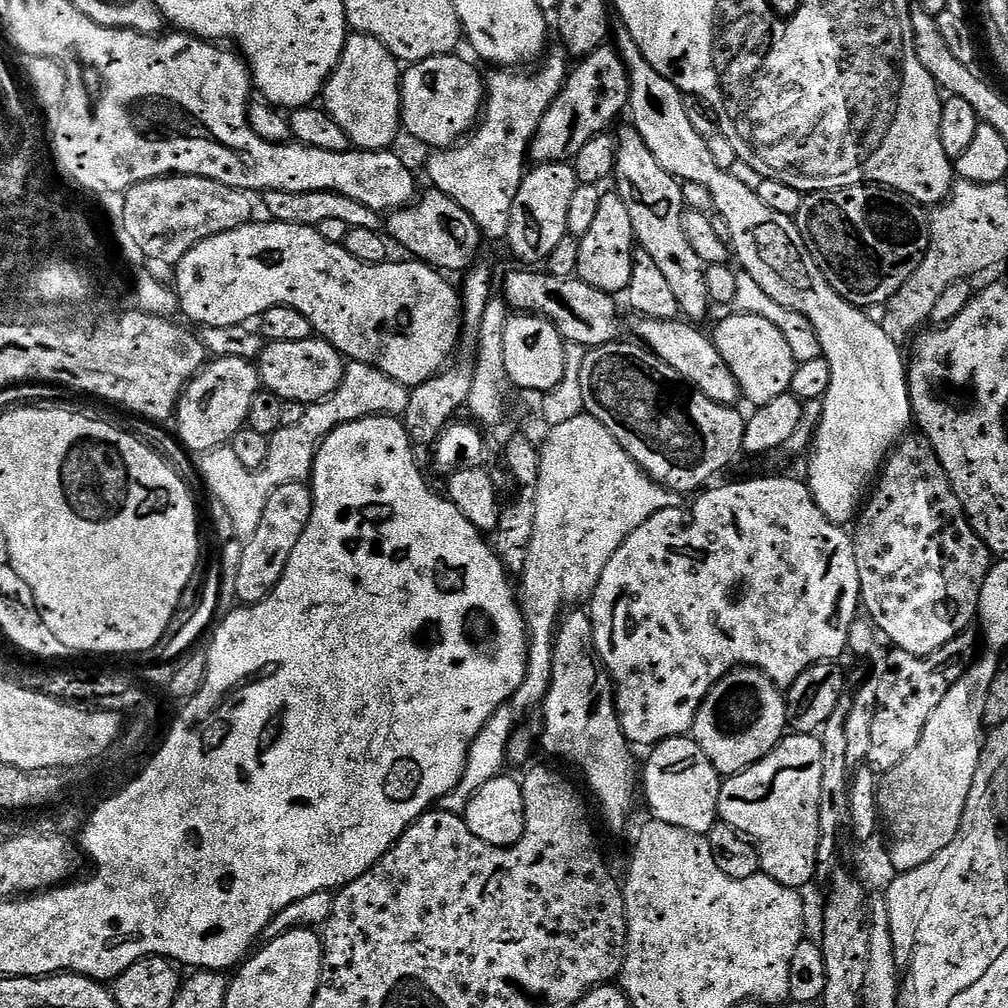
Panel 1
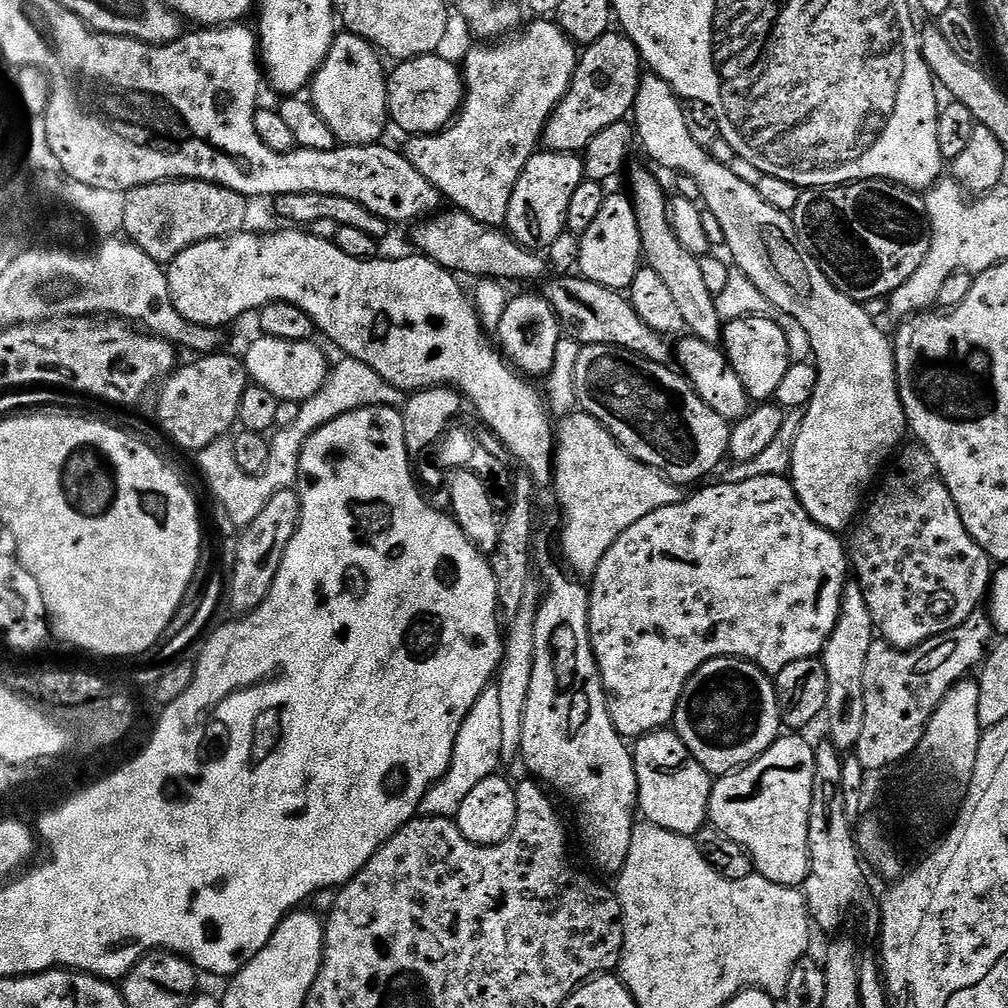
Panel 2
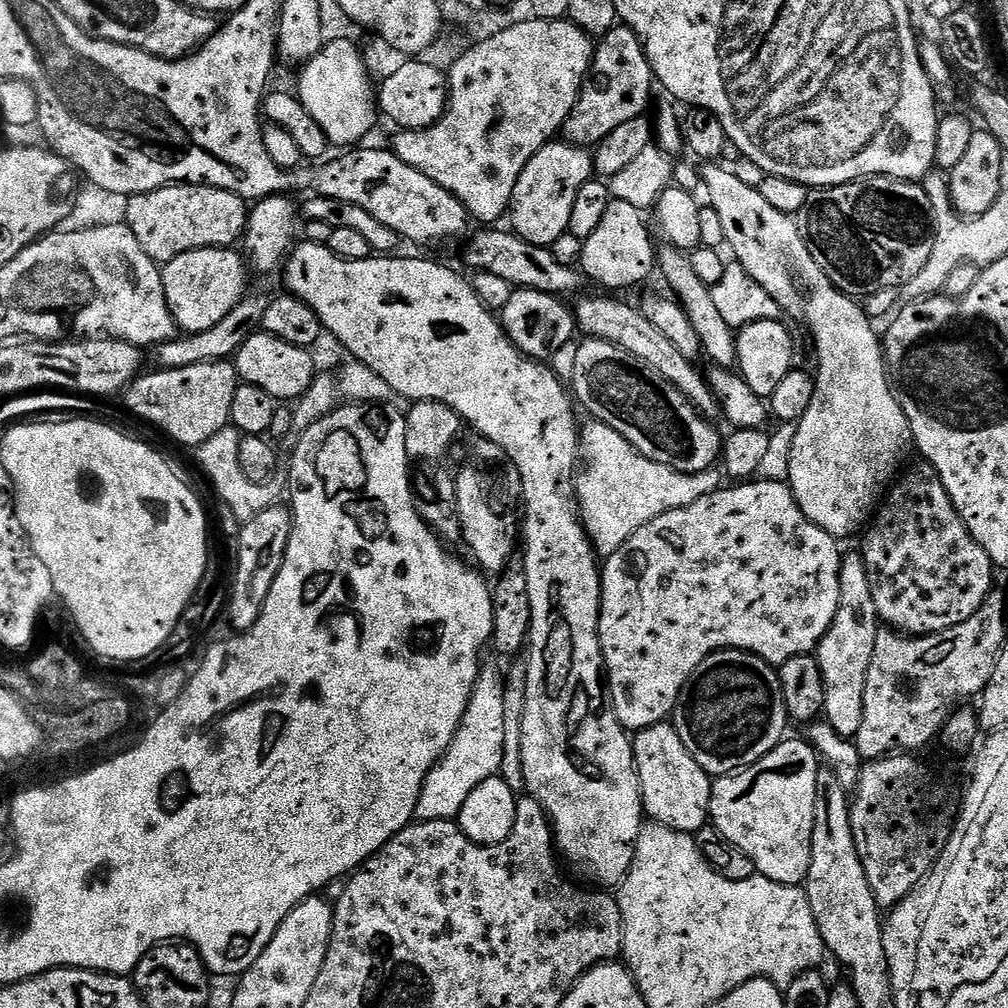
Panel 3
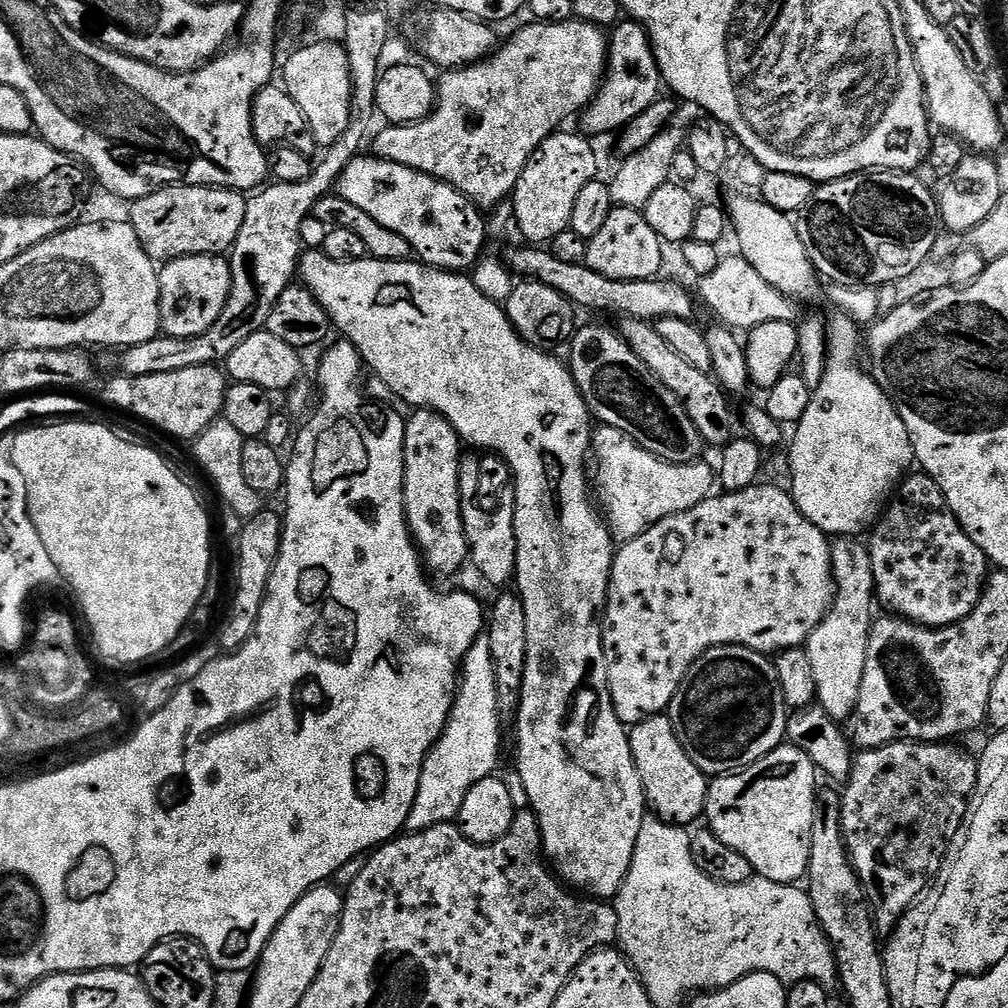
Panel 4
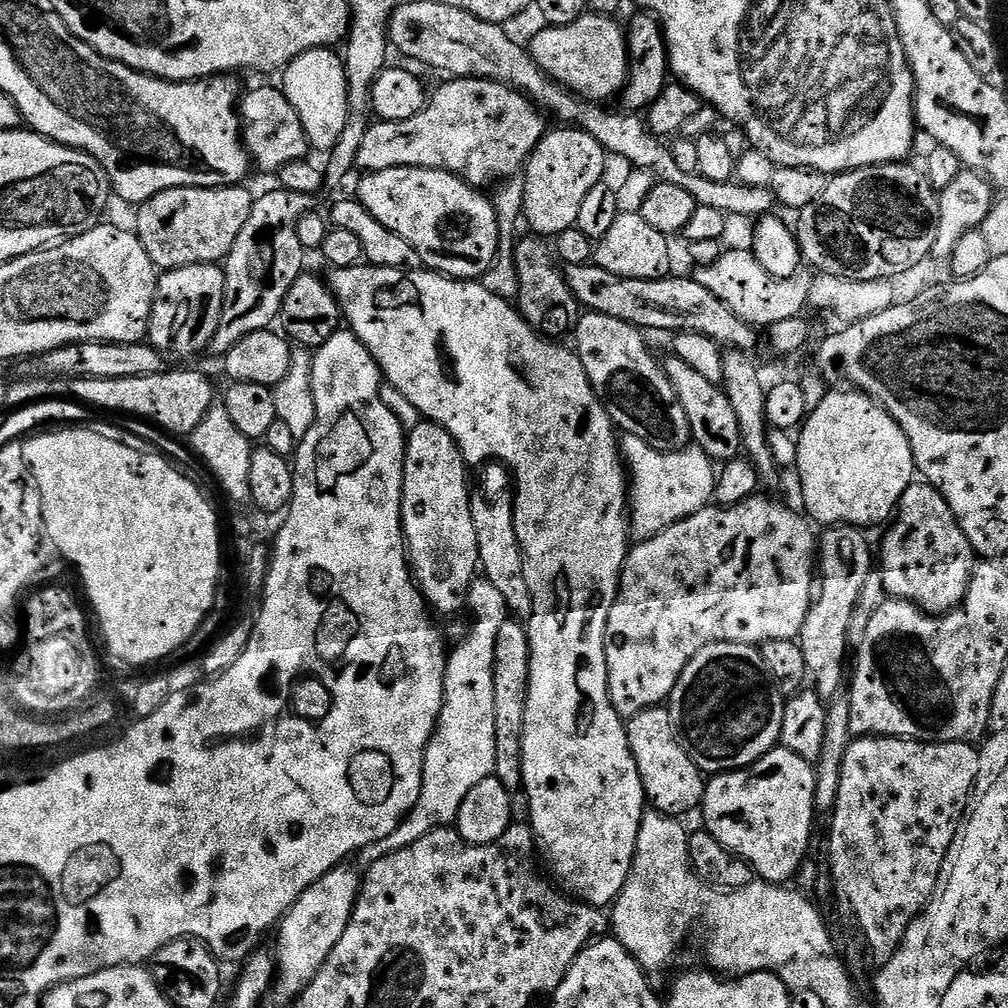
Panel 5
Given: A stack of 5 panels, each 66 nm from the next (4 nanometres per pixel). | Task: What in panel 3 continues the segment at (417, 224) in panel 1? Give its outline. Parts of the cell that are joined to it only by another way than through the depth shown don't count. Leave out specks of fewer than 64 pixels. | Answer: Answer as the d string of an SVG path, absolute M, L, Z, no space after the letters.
M488 226L469 242L464 248L464 260L472 267L473 273L489 272L499 278L504 278L513 289L533 288L539 292L550 292L553 296L567 297L567 292L581 291L582 276L576 268L562 266L558 258L554 258L551 248L534 246L526 242L511 230L500 226Z

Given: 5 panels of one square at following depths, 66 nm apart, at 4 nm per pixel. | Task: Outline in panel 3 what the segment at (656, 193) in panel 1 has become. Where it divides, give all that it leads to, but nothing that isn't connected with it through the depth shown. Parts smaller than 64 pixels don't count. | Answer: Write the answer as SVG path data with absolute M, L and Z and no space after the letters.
M661 247L658 252L658 272L659 275L664 275L665 282L672 287L671 295L680 301L686 318L690 318L694 331L700 339L701 353L705 357L709 356L712 359L711 363L717 368L735 369L737 367L736 332L728 325L726 318L722 318L722 313L714 307L712 289L702 282L697 274L694 274L689 257L678 248Z

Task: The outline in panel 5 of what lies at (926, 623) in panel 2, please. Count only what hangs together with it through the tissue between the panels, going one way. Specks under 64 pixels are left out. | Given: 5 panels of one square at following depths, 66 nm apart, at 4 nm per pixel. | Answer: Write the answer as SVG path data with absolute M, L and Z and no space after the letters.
M912 483L896 505L886 531L880 552L878 548L878 579L883 595L916 604L929 616L953 612L968 593L978 557L944 495L930 483Z

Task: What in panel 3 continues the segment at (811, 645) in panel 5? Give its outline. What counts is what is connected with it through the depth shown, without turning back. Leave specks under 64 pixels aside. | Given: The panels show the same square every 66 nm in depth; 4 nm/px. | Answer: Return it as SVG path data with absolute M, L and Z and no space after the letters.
M852 550L852 553L845 555L840 562L840 597L838 598L838 614L834 614L834 622L830 630L826 630L824 637L820 639L819 646L816 647L815 657L822 672L822 682L824 683L824 710L823 719L828 719L828 724L833 728L835 735L840 738L854 738L858 734L858 726L862 726L862 706L864 705L864 695L866 694L866 674L870 670L870 658L874 658L874 646L878 634L882 631L882 621L878 610L874 610L874 598L870 595L870 578L866 578L866 562L859 551Z

